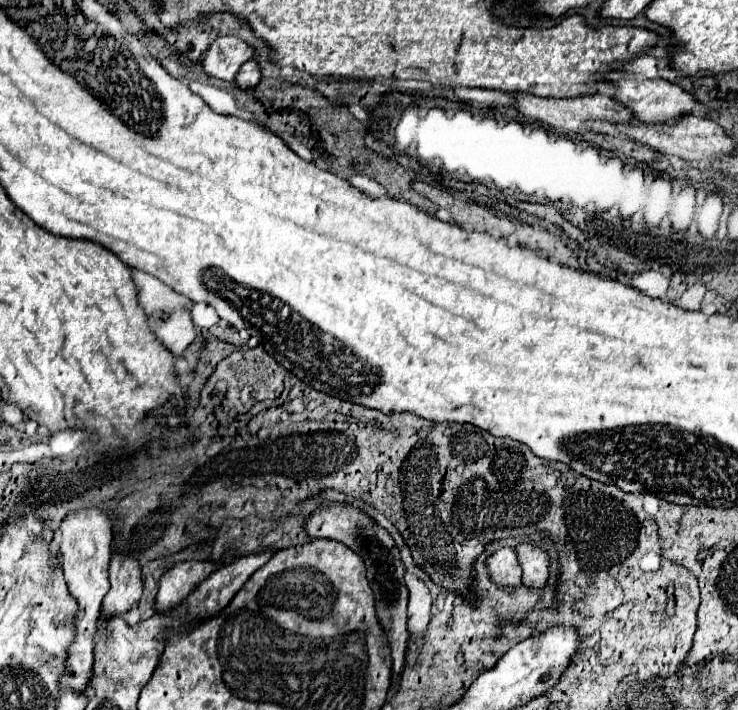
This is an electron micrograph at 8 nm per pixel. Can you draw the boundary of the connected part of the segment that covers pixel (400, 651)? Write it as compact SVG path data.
M322 504L318 506L312 516L304 520L304 530L312 538L330 538L336 542L346 544L352 552L356 552L368 570L368 582L374 590L376 598L376 616L378 622L388 638L390 652L392 652L392 686L398 684L400 674L404 670L404 654L408 644L408 630L406 630L406 604L408 604L408 588L404 584L404 564L400 560L398 548L394 548L392 536L380 528L366 512L352 504Z

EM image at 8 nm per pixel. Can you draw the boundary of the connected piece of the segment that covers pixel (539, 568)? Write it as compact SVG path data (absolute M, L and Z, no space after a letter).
M522 542L522 544L518 544L516 554L518 554L518 562L524 570L522 584L532 590L542 590L550 576L548 550L538 544L532 544L532 542Z

